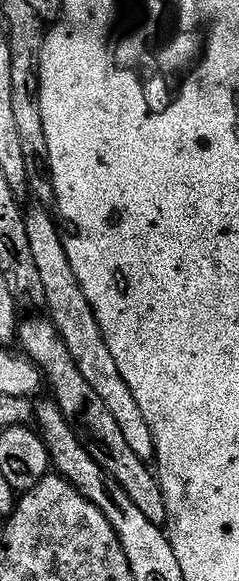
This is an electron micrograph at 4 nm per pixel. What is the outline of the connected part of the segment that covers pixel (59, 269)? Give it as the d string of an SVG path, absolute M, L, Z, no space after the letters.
M29 208L24 215L26 236L30 239L30 252L34 254L34 267L38 267L38 276L42 278L42 287L45 288L47 301L45 308L49 318L62 335L71 358L78 366L78 371L82 372L82 377L101 396L106 407L113 412L126 443L140 459L146 463L153 462L156 448L153 436L150 435L150 427L147 426L146 419L143 418L142 411L139 410L138 403L130 392L130 387L122 378L110 347L106 345L101 325L93 313L93 308L90 307L89 300L86 299L85 292L82 291L81 284L78 283L78 275L74 275L74 267L70 267L70 259L66 259L64 237L56 230L57 222L47 208L33 208L32 210Z

